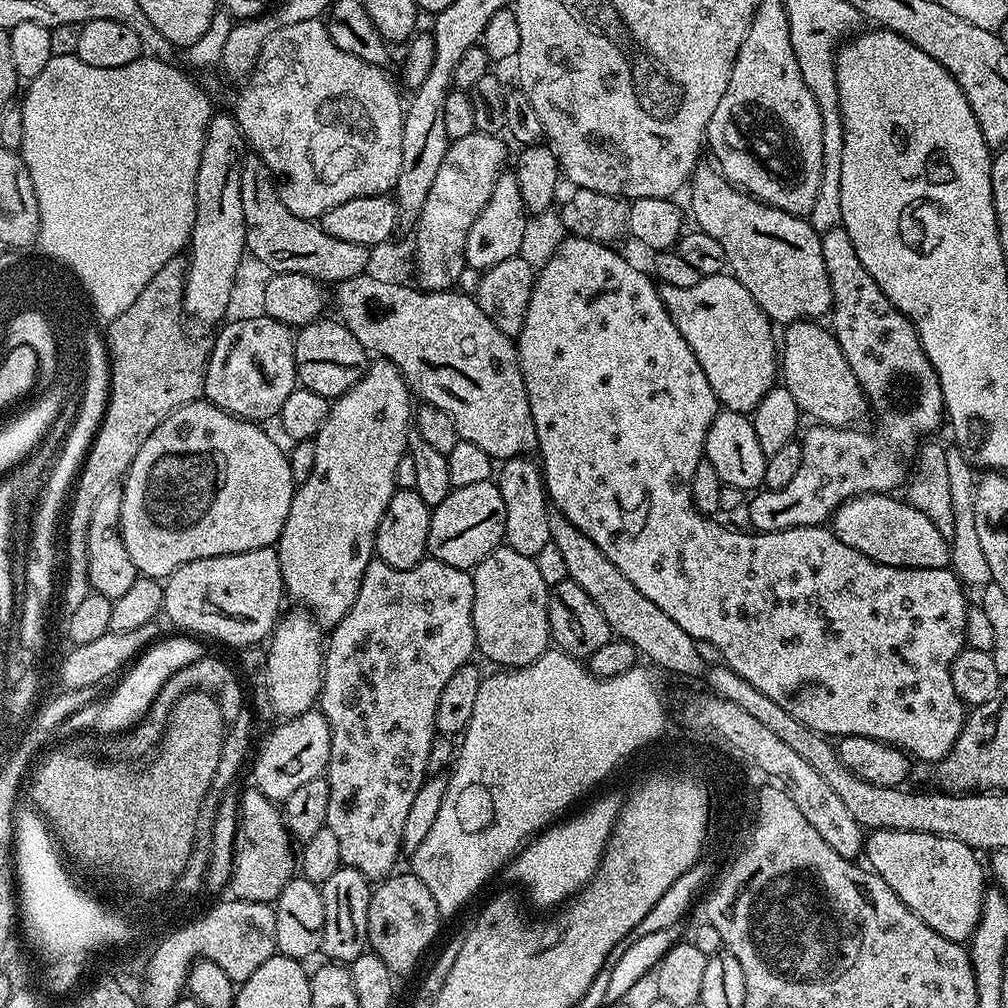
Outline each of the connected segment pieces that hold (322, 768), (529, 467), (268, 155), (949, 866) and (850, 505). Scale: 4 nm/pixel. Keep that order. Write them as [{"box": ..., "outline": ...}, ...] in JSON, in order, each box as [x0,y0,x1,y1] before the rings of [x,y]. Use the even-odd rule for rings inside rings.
[{"box":[252,710,330,802],"outline":[[[313,710],[300,716],[293,716],[280,722],[280,725],[260,744],[260,753],[252,764],[254,787],[266,798],[283,802],[302,786],[314,778],[324,776],[330,758],[330,726],[323,712]]]},{"box":[498,456,550,558],"outline":[[[515,456],[513,460],[505,460],[499,465],[498,483],[502,502],[506,502],[504,544],[518,550],[518,554],[526,554],[534,558],[538,550],[542,550],[542,546],[550,542],[548,521],[550,501],[544,486],[543,471],[535,459],[528,456]]]},{"box":[234,20,405,221],"outline":[[[307,20],[306,22],[294,22],[294,26],[282,26],[274,34],[270,34],[270,38],[266,38],[266,42],[261,46],[261,53],[258,54],[258,60],[254,66],[254,70],[249,74],[244,88],[236,96],[236,109],[234,115],[238,126],[242,130],[247,147],[251,149],[255,155],[260,156],[264,165],[271,170],[272,179],[276,181],[276,187],[282,198],[282,202],[286,206],[286,210],[290,210],[290,214],[298,214],[302,218],[315,221],[326,210],[330,210],[334,206],[342,206],[342,202],[350,202],[350,198],[362,198],[363,196],[383,196],[391,193],[396,186],[396,179],[398,178],[398,170],[402,166],[402,126],[404,125],[405,109],[402,107],[402,100],[400,104],[400,96],[396,93],[396,88],[392,85],[392,80],[387,76],[387,71],[384,68],[374,66],[370,62],[362,62],[362,58],[354,58],[354,54],[346,54],[346,50],[338,50],[338,46],[334,46],[334,42],[328,37],[328,29],[320,20]]]},{"box":[867,828,986,941],"outline":[[[881,828],[867,837],[867,856],[871,871],[877,872],[886,886],[890,886],[930,930],[942,934],[942,938],[971,941],[972,932],[980,921],[986,891],[986,872],[980,869],[980,860],[976,857],[979,855],[973,848],[954,837]]]},{"box":[830,492,950,568],"outline":[[[868,492],[865,496],[856,496],[847,500],[841,508],[832,515],[830,527],[833,534],[846,546],[858,550],[864,556],[889,564],[895,568],[947,568],[950,564],[950,544],[944,540],[938,527],[922,510],[918,510],[907,499],[895,500],[895,495],[882,492]]]}]

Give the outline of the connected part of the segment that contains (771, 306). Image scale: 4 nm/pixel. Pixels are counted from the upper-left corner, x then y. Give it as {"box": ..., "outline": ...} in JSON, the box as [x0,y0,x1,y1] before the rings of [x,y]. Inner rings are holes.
{"box":[688,163,832,325],"outline":[[[697,163],[690,181],[692,197],[688,204],[696,219],[695,227],[722,246],[730,275],[746,286],[750,298],[777,325],[827,317],[832,310],[832,291],[826,262],[822,262],[821,233],[815,232],[805,217],[754,199],[708,164]]]}

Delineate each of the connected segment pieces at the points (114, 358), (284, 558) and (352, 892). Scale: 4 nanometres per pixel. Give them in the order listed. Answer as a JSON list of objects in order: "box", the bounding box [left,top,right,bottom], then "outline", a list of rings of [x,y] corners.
[{"box":[62,255,210,613],"outline":[[[183,255],[174,257],[170,262],[166,262],[166,266],[162,266],[162,270],[158,270],[158,274],[154,274],[154,278],[150,278],[150,282],[146,282],[142,294],[138,294],[138,298],[134,298],[134,306],[129,306],[126,310],[122,310],[122,314],[111,317],[108,323],[108,352],[106,359],[112,363],[112,394],[108,398],[105,406],[105,414],[103,417],[103,431],[100,437],[94,437],[96,442],[96,451],[91,451],[89,456],[85,456],[83,465],[74,481],[74,491],[70,496],[70,507],[66,512],[66,520],[68,516],[68,577],[63,577],[62,592],[64,588],[64,609],[65,613],[70,613],[79,606],[89,594],[88,587],[88,531],[90,530],[90,514],[94,514],[94,502],[98,502],[98,498],[102,498],[106,486],[117,483],[120,477],[123,477],[128,471],[128,467],[134,462],[134,458],[138,454],[138,450],[142,450],[142,446],[146,442],[146,438],[150,438],[150,434],[171,414],[177,412],[183,404],[190,404],[193,400],[201,399],[204,396],[204,375],[206,374],[206,366],[208,365],[208,354],[210,351],[207,343],[203,344],[200,340],[191,340],[184,333],[184,320],[186,321],[186,313],[184,311],[184,274],[186,271],[186,260]]]},{"box":[275,358,414,629],"outline":[[[376,358],[350,391],[331,401],[328,417],[316,431],[314,468],[293,491],[290,514],[286,514],[284,529],[275,549],[287,599],[297,600],[301,609],[311,610],[321,629],[335,628],[350,606],[354,606],[354,598],[358,598],[362,574],[366,574],[366,566],[374,559],[378,522],[390,498],[398,490],[396,471],[398,462],[406,455],[413,416],[414,400],[398,366],[389,360]]]},{"box":[320,867,373,966],"outline":[[[341,867],[334,870],[331,878],[320,885],[322,906],[326,910],[326,922],[322,926],[322,942],[320,952],[329,961],[351,966],[368,948],[368,915],[370,914],[370,898],[373,885],[369,877],[358,870]]]}]

